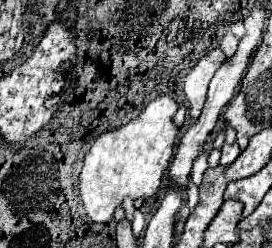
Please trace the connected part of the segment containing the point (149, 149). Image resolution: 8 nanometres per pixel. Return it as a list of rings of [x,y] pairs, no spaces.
[[[160,96],[152,100],[138,118],[118,130],[104,132],[92,144],[80,172],[80,198],[94,222],[108,222],[126,196],[136,200],[150,198],[158,192],[178,140],[178,126],[172,122],[176,110],[178,104],[174,98]]]

